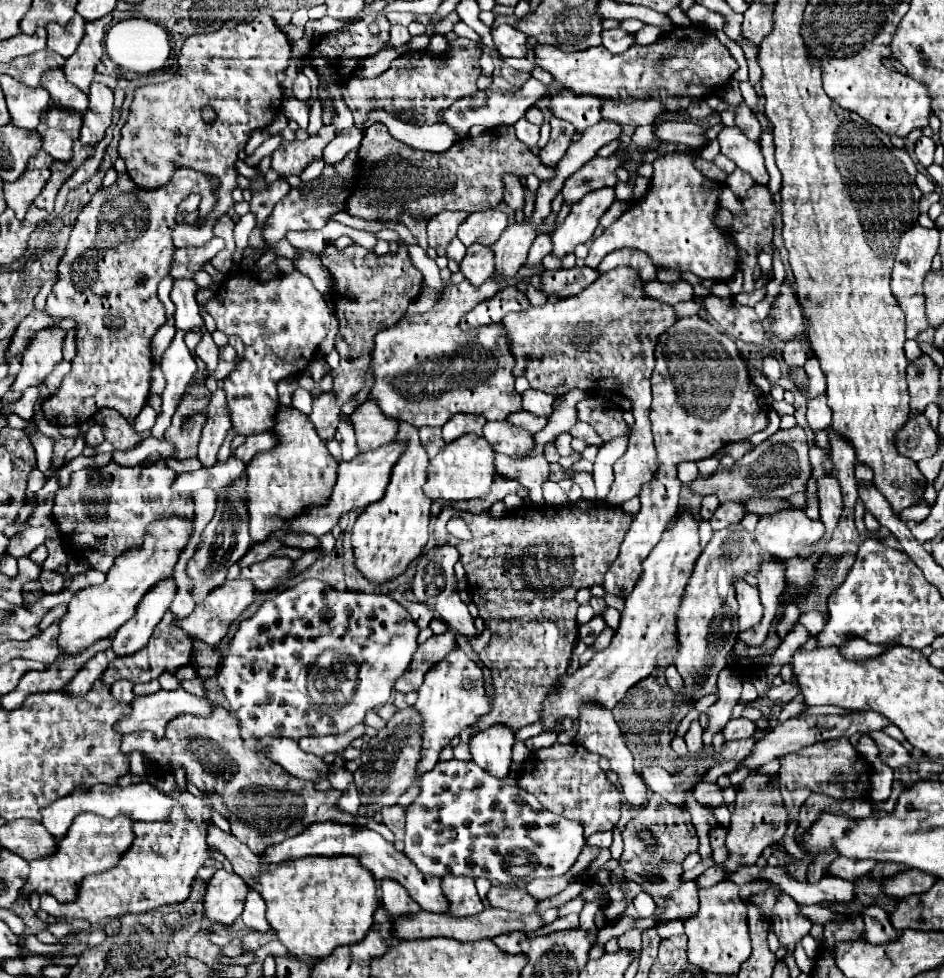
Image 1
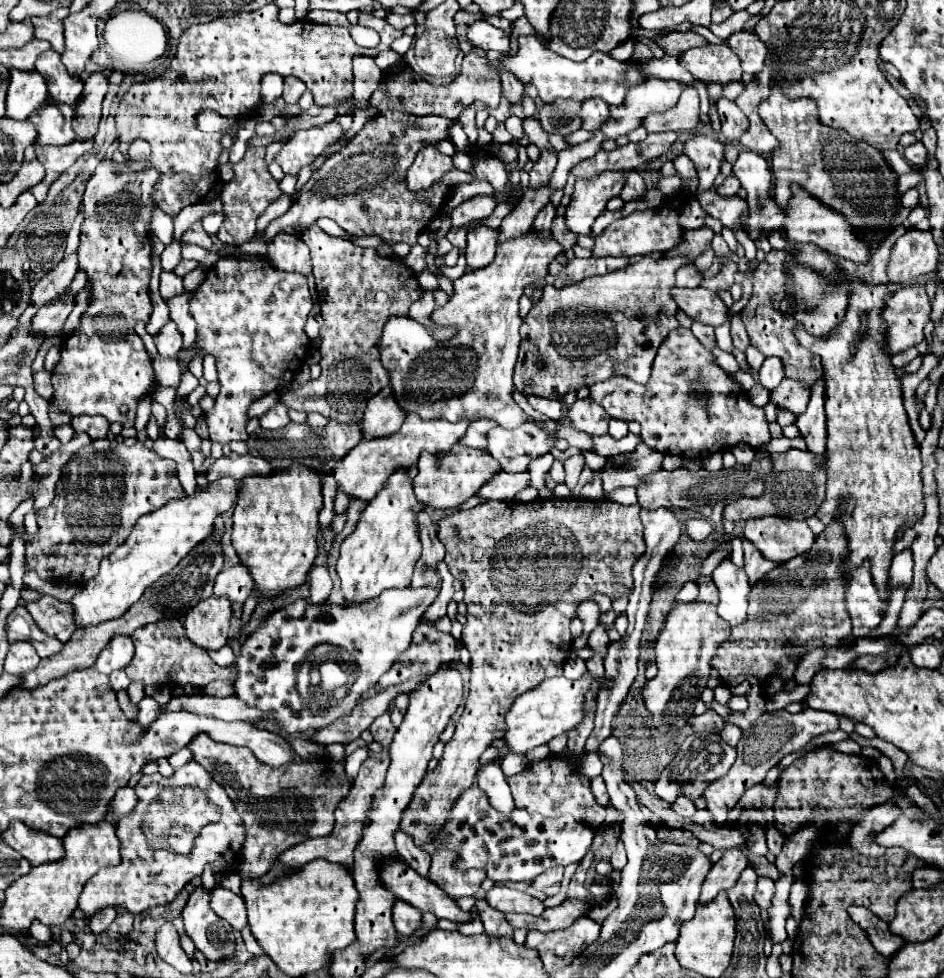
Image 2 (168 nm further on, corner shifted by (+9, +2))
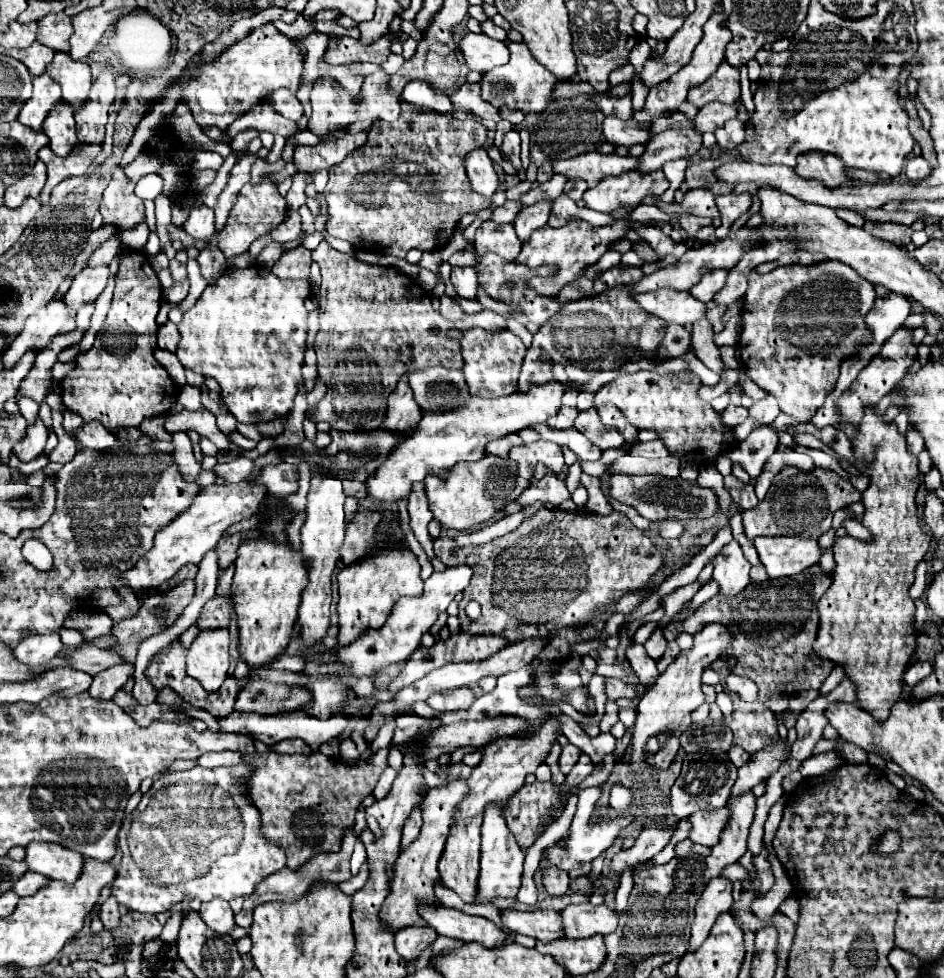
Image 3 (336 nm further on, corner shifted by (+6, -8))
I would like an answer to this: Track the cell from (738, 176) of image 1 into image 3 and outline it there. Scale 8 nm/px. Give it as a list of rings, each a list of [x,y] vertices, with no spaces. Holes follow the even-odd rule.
[[[748,192],[744,194],[726,194],[726,196],[716,196],[716,206],[720,210],[722,226],[730,228],[734,220],[738,220],[744,212],[748,212],[752,204],[752,198]]]

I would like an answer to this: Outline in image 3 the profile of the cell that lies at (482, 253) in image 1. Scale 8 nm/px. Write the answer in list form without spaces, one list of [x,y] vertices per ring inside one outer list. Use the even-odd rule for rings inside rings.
[[[494,220],[484,222],[476,230],[476,254],[500,254],[508,262],[516,260],[522,242],[516,238],[514,226],[512,224],[496,224]]]

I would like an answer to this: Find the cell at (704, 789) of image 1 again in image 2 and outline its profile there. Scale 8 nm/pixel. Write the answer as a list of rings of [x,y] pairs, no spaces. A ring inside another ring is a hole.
[[[679,796],[679,798],[675,800],[673,808],[675,808],[675,812],[677,812],[679,816],[683,816],[683,818],[691,818],[691,816],[697,812],[697,806],[695,806],[693,800],[689,800],[687,796]]]

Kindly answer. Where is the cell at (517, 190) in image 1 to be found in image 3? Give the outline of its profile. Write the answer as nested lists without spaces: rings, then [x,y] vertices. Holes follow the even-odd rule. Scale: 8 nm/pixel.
[[[478,148],[472,154],[468,154],[468,158],[464,162],[466,162],[464,166],[466,166],[466,174],[470,178],[472,188],[476,192],[480,192],[482,196],[492,198],[492,194],[500,186],[500,180],[494,172],[492,160],[488,158],[488,152],[484,148]]]

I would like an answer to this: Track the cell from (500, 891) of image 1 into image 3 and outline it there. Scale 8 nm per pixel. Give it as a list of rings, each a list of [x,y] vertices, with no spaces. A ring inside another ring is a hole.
[[[546,908],[546,910],[534,910],[534,912],[502,912],[504,928],[512,934],[524,934],[532,936],[542,944],[550,944],[558,938],[564,938],[564,924],[560,912]]]

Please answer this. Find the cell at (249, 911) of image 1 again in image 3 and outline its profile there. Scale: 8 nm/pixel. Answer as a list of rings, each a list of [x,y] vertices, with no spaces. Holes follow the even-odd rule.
[[[214,898],[210,902],[204,902],[200,906],[200,912],[198,914],[206,922],[208,928],[212,928],[214,932],[220,932],[220,934],[226,934],[228,930],[232,930],[236,926],[232,908],[228,906],[228,902],[224,902],[220,898]]]

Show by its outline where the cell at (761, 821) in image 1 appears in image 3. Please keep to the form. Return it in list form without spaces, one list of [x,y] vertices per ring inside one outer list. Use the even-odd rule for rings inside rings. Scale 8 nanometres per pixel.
[[[722,876],[708,882],[708,886],[704,888],[702,896],[698,898],[698,902],[694,906],[694,922],[692,922],[692,936],[690,936],[688,952],[696,952],[702,946],[702,942],[708,938],[710,928],[714,926],[716,918],[722,912],[728,912],[732,902],[734,902],[732,882],[728,882]]]

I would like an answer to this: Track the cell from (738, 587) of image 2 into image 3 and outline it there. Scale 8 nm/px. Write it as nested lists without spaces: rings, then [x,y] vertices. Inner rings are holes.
[[[736,540],[726,544],[716,554],[712,564],[714,564],[714,580],[720,584],[722,594],[734,596],[740,590],[744,590],[744,586],[748,586],[750,564],[744,558],[744,554],[740,550],[740,544]]]

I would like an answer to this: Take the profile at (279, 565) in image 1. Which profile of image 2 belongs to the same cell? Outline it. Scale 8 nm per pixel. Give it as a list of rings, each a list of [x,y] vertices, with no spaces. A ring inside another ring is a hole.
[[[237,564],[231,568],[223,568],[215,580],[213,594],[215,596],[229,596],[231,602],[245,602],[247,596],[253,592],[255,582],[251,576],[249,566]]]

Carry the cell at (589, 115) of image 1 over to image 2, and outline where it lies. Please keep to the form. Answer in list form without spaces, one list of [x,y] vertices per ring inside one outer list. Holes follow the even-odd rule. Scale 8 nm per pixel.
[[[589,98],[581,104],[579,114],[581,114],[581,128],[593,132],[593,128],[597,128],[597,124],[601,124],[605,116],[609,116],[609,106],[601,98]]]

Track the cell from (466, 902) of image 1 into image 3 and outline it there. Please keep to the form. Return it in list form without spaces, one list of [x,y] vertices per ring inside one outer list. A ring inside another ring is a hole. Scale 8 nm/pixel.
[[[546,720],[546,724],[530,738],[504,738],[488,744],[482,752],[480,764],[472,770],[468,782],[470,792],[462,798],[460,806],[456,806],[456,812],[452,816],[450,834],[444,846],[444,854],[440,858],[440,880],[446,888],[454,890],[464,902],[472,904],[472,894],[476,894],[476,874],[480,872],[480,826],[484,808],[488,804],[506,808],[512,794],[516,794],[526,776],[534,774],[538,764],[544,762],[552,742],[556,740],[556,732],[560,730],[560,724],[556,720]]]

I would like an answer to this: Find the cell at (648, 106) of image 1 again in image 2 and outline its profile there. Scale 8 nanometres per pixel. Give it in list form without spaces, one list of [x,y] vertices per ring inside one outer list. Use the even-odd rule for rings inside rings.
[[[685,86],[679,102],[673,108],[645,116],[641,120],[641,126],[647,132],[667,132],[667,130],[687,132],[693,130],[697,122],[699,122],[699,94],[695,86]]]

